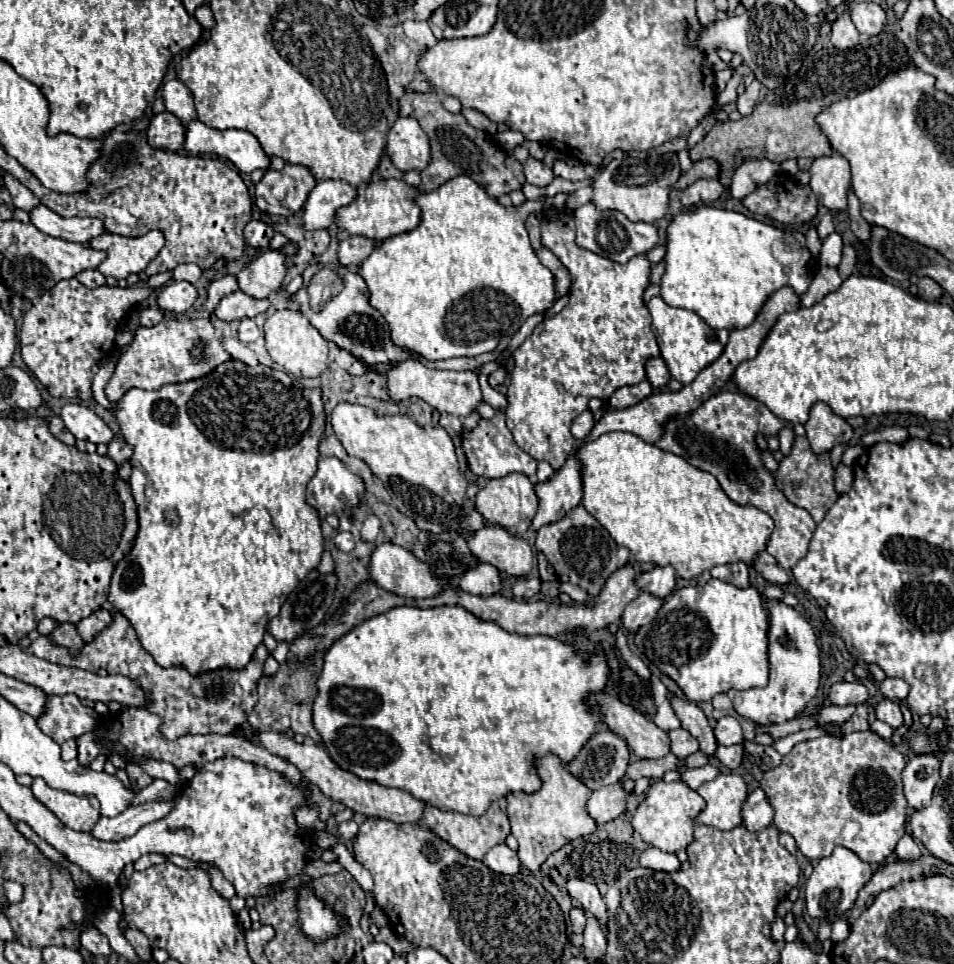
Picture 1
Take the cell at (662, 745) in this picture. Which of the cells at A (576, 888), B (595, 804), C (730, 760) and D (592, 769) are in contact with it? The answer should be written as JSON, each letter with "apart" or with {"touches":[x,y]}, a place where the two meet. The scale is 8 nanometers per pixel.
{"A":"apart","B":"apart","C":"apart","D":{"touches":[621,737]}}

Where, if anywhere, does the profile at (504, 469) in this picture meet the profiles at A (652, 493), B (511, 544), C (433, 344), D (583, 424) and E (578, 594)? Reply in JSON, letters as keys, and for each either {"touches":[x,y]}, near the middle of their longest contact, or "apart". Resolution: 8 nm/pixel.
{"A":"apart","B":"apart","C":"apart","D":"apart","E":"apart"}

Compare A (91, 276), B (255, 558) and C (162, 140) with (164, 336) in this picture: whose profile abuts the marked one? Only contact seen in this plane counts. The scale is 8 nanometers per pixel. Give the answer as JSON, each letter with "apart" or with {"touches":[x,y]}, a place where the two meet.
{"A":"apart","B":{"touches":[172,382]},"C":"apart"}

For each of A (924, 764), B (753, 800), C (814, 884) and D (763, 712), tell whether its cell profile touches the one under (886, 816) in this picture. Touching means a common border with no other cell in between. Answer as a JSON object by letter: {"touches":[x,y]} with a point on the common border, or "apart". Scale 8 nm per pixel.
{"A":{"touches":[903,784]},"B":{"touches":[769,802]},"C":{"touches":[850,850]},"D":"apart"}

